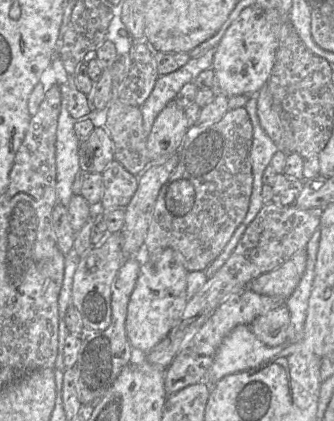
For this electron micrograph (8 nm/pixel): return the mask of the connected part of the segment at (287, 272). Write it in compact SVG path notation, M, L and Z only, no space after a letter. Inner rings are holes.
M305 249L298 251L290 260L280 267L266 272L249 284L252 291L286 300L298 285L306 269Z

